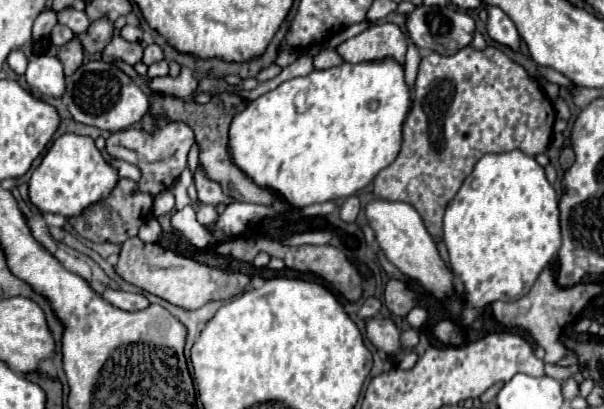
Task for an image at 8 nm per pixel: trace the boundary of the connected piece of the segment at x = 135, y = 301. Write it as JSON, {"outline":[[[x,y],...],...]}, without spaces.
{"outline":[[[104,287],[102,297],[122,311],[140,311],[140,309],[146,309],[150,305],[142,293],[128,293],[128,291],[110,289],[110,287]]]}

